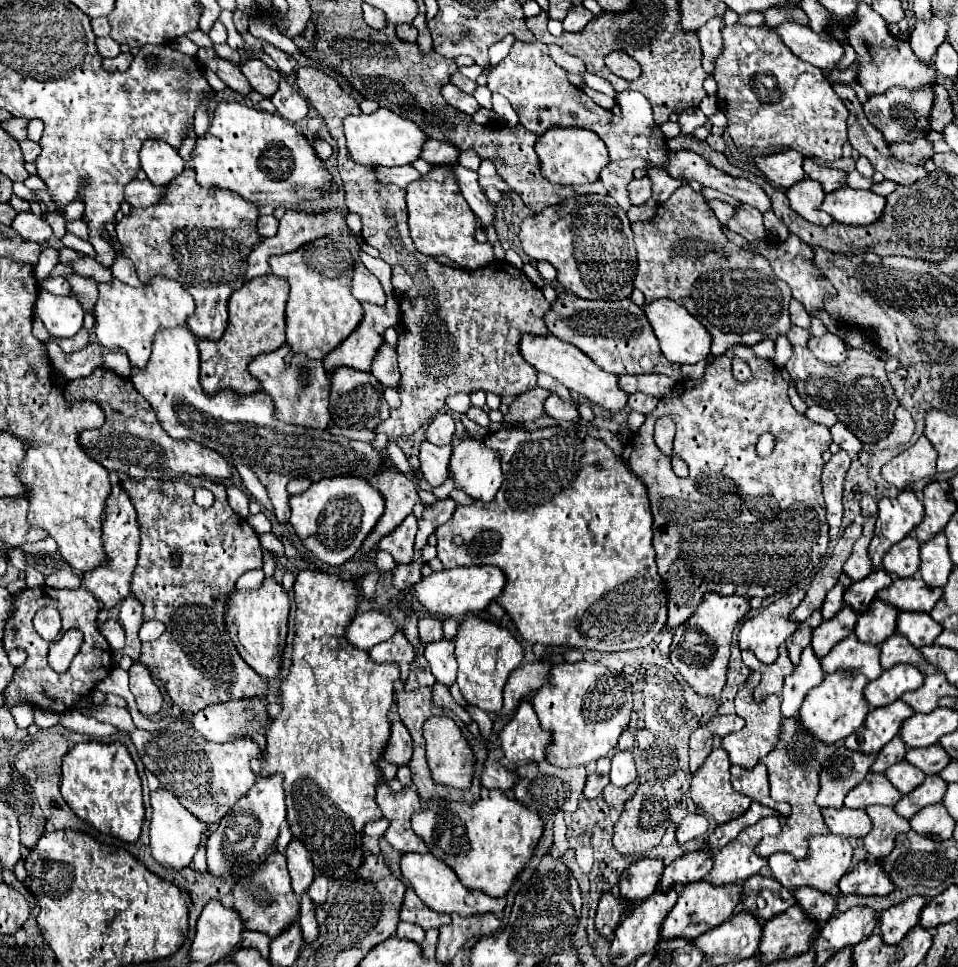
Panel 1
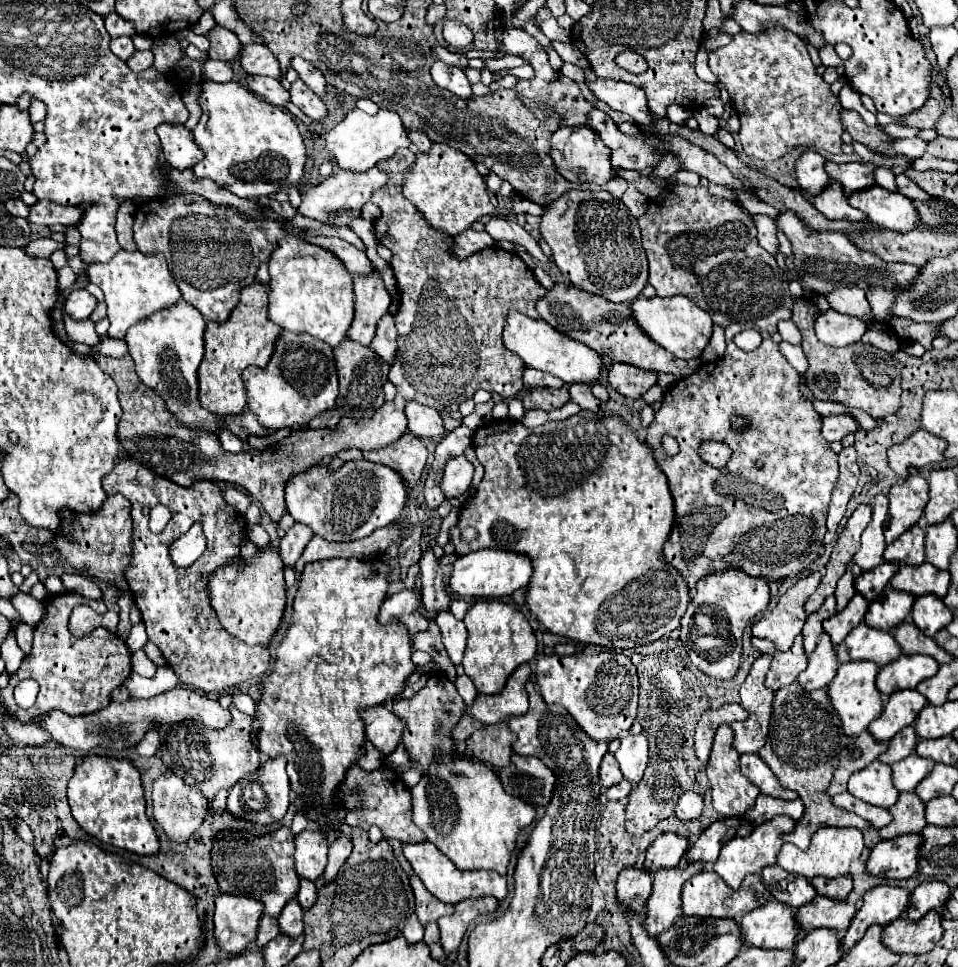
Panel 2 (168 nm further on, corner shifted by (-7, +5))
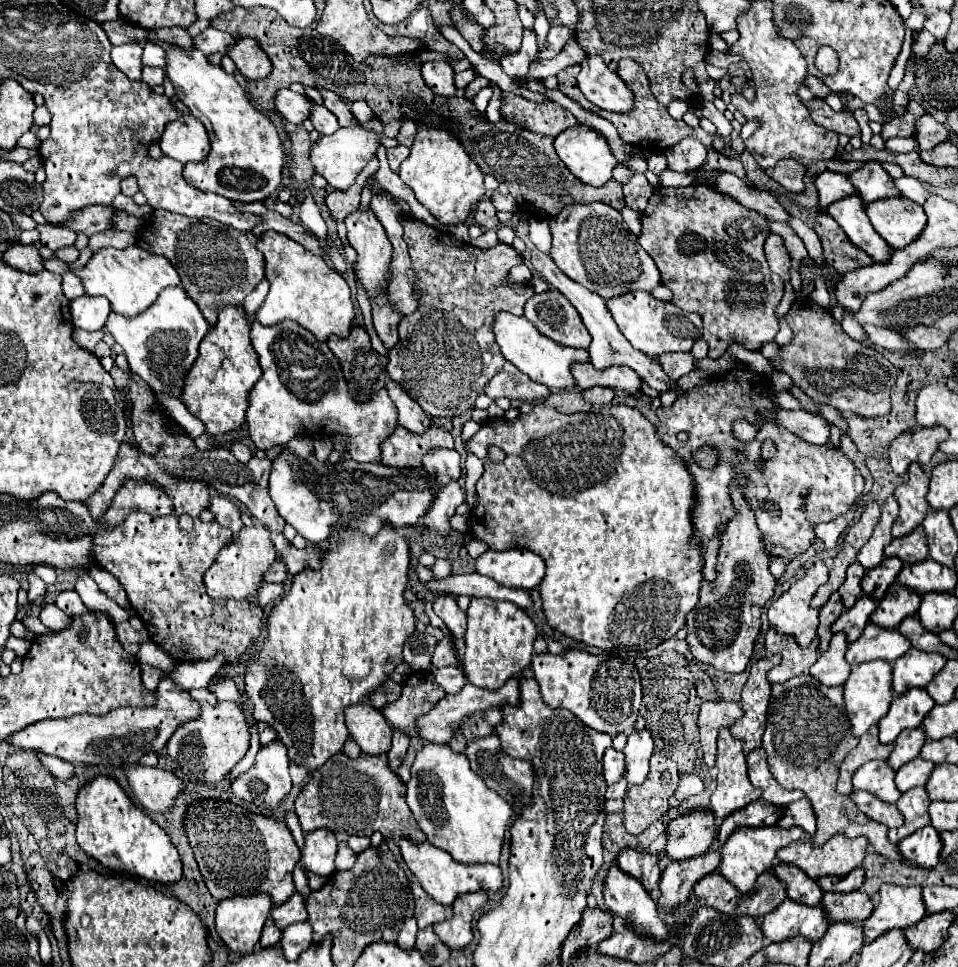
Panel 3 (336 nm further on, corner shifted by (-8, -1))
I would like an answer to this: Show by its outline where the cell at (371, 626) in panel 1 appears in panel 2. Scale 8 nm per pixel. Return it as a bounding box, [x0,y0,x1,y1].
[377,590,421,626]

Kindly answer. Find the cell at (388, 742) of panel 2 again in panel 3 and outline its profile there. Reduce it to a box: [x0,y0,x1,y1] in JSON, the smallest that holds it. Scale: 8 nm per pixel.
[344,702,392,754]

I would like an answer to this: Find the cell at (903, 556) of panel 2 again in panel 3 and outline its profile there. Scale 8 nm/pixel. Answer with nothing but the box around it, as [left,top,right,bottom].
[884,526,928,564]

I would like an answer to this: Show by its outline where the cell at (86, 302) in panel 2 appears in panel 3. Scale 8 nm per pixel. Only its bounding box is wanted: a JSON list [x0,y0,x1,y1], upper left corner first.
[70,296,112,332]

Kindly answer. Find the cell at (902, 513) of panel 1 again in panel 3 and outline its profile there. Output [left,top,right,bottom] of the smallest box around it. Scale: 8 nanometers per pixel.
[892,464,928,538]

